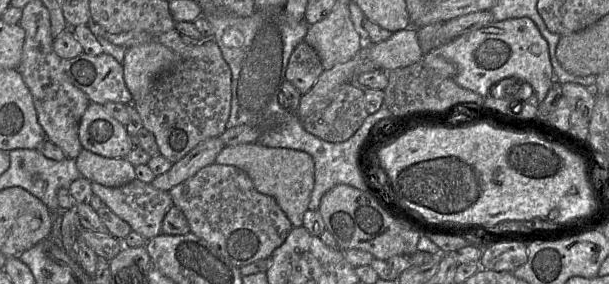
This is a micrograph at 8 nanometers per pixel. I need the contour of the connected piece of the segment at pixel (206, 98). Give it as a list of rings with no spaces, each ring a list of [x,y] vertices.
[[[92,20],[87,26],[96,37],[105,38],[126,49],[156,41],[175,53],[176,65],[156,78],[147,95],[132,102],[142,119],[143,128],[155,136],[160,155],[176,163],[199,143],[220,136],[227,129],[232,107],[232,74],[220,47],[213,39],[190,46],[182,41],[181,34],[175,29],[154,35],[144,31],[114,34]]]

